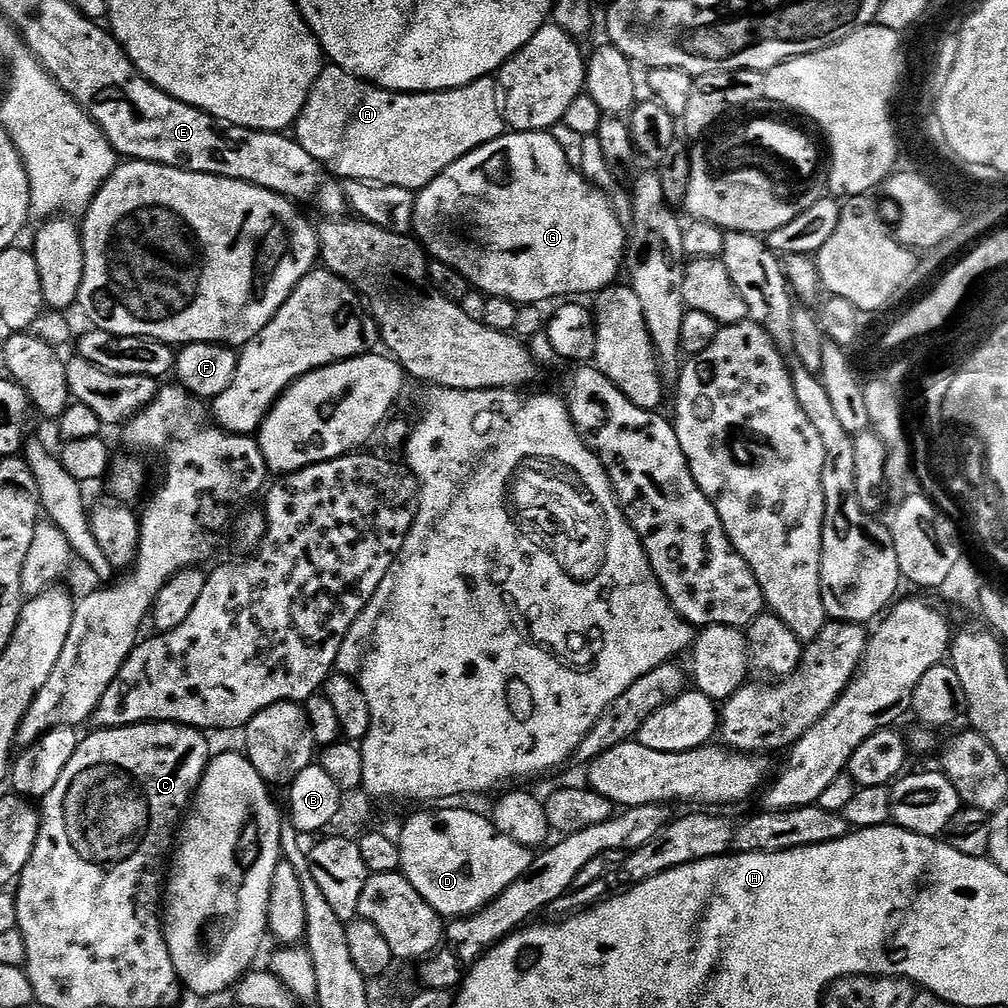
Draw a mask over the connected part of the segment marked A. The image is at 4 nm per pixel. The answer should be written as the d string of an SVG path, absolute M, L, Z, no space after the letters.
M335 66L320 73L308 92L304 108L294 125L294 139L333 177L341 181L369 180L371 184L402 186L419 190L434 182L458 158L470 154L483 144L505 135L506 125L498 103L498 84L495 79L475 80L461 88L445 92L387 92L368 84L357 76Z

